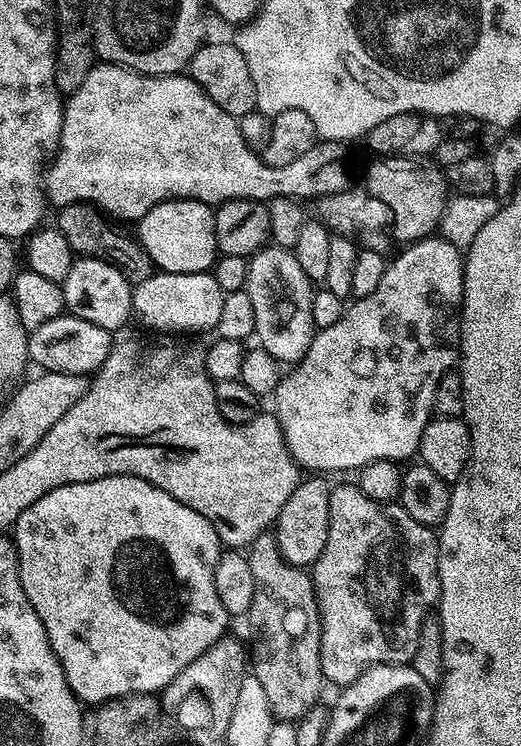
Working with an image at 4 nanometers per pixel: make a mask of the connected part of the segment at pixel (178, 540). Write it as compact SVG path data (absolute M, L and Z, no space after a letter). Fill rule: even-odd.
M107 476L94 482L78 482L58 486L58 490L50 490L34 506L17 518L14 525L14 543L16 561L20 571L22 590L26 590L26 598L30 598L30 606L38 614L42 626L46 626L46 638L50 638L50 646L66 674L66 682L77 700L88 706L104 703L105 700L116 700L119 696L130 696L134 692L159 693L168 687L194 658L206 654L210 646L228 631L230 617L218 598L218 590L214 586L214 570L222 551L220 536L214 526L198 510L190 510L190 506L182 506L166 490L158 490L150 482L133 476Z

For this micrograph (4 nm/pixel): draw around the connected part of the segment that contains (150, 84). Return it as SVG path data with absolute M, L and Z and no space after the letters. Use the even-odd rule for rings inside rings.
M100 62L93 66L90 74L86 74L86 82L82 82L82 86L78 86L78 90L70 93L64 104L64 121L60 131L60 143L55 149L55 152L57 151L56 161L53 164L51 161L46 172L46 192L51 203L53 200L56 206L95 204L101 212L120 222L128 222L124 220L139 222L151 208L167 200L197 200L213 206L219 206L228 200L263 200L267 202L273 198L295 198L301 202L312 199L315 201L317 198L336 195L349 189L348 152L344 148L347 147L338 140L317 142L312 145L310 150L306 150L306 154L302 154L302 158L290 162L290 166L270 166L265 162L263 155L258 154L257 149L248 148L246 142L242 142L237 117L226 114L226 110L222 110L222 106L218 106L218 102L214 102L208 97L203 86L194 82L191 76L187 74L148 76L144 72L133 72L132 69L125 68L123 64Z

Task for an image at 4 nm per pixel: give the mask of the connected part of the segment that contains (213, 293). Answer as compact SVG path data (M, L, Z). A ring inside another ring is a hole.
M157 271L146 282L132 290L132 310L148 330L163 330L168 334L192 334L215 329L225 292L220 289L211 271L194 274Z

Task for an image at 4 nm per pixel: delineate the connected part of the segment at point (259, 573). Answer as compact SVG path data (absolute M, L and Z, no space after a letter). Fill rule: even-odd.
M271 531L263 532L247 549L250 574L254 574L254 602L246 623L256 637L250 644L250 672L266 689L273 717L280 722L299 722L317 707L320 687L326 681L320 661L320 611L311 575L286 563Z

